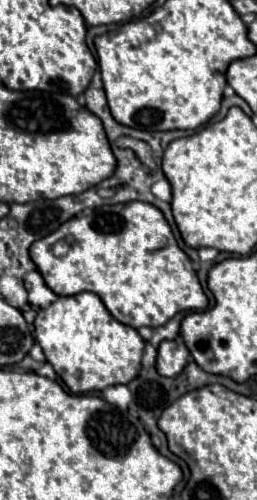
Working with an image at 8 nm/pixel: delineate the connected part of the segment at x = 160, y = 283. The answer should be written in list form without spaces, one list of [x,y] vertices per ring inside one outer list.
[[[133,201],[121,205],[103,205],[99,209],[87,209],[81,217],[73,217],[63,223],[55,233],[39,239],[29,249],[33,263],[43,275],[49,289],[57,295],[77,295],[91,291],[101,297],[107,311],[133,329],[161,327],[179,311],[201,311],[209,305],[203,293],[191,259],[179,249],[173,231],[161,211],[149,203]]]

